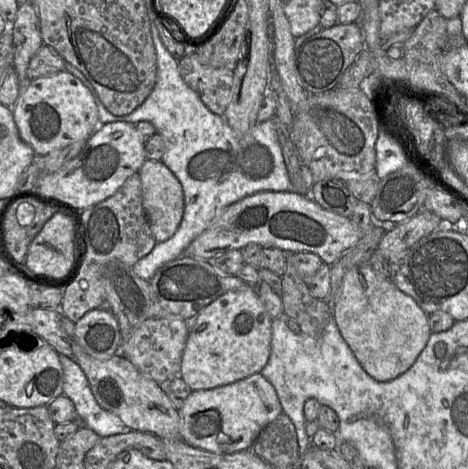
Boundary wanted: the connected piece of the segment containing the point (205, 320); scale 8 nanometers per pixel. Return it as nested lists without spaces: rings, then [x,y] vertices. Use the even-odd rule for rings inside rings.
[[[257,285],[228,291],[189,323],[180,363],[180,378],[192,391],[225,386],[260,373],[271,353],[272,319],[257,293]]]

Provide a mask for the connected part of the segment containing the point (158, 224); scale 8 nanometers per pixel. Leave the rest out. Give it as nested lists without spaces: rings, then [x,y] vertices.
[[[146,159],[138,171],[142,203],[151,232],[157,242],[169,239],[177,230],[184,211],[183,189],[172,171],[162,162]]]

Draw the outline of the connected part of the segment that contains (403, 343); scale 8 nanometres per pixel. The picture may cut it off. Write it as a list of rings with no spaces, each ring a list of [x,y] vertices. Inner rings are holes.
[[[369,264],[345,273],[333,306],[333,318],[341,336],[366,373],[378,382],[392,381],[412,367],[431,334],[428,317],[412,297],[398,289],[391,279],[376,274]]]

